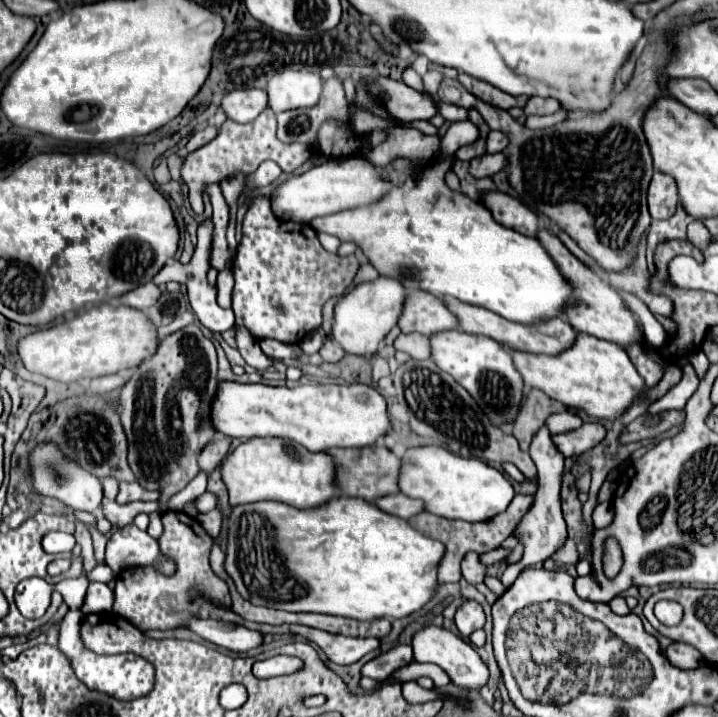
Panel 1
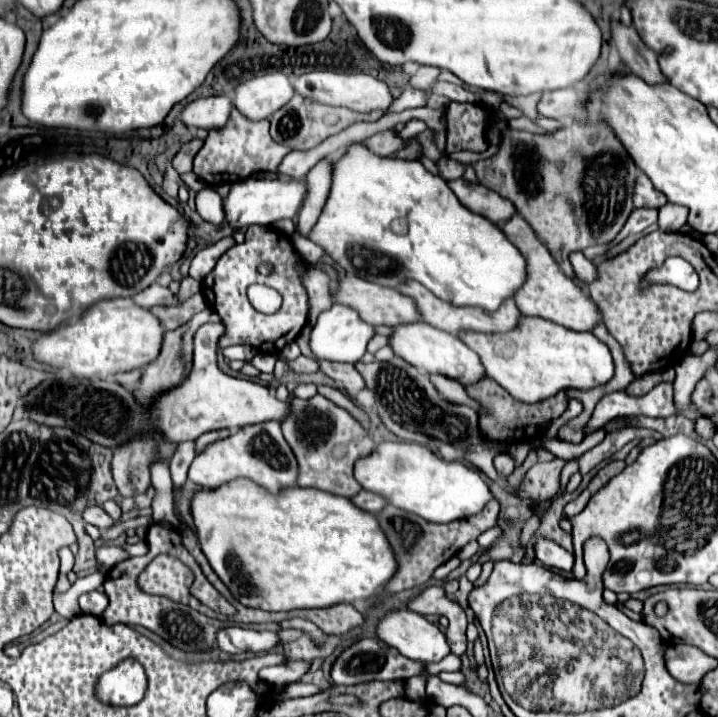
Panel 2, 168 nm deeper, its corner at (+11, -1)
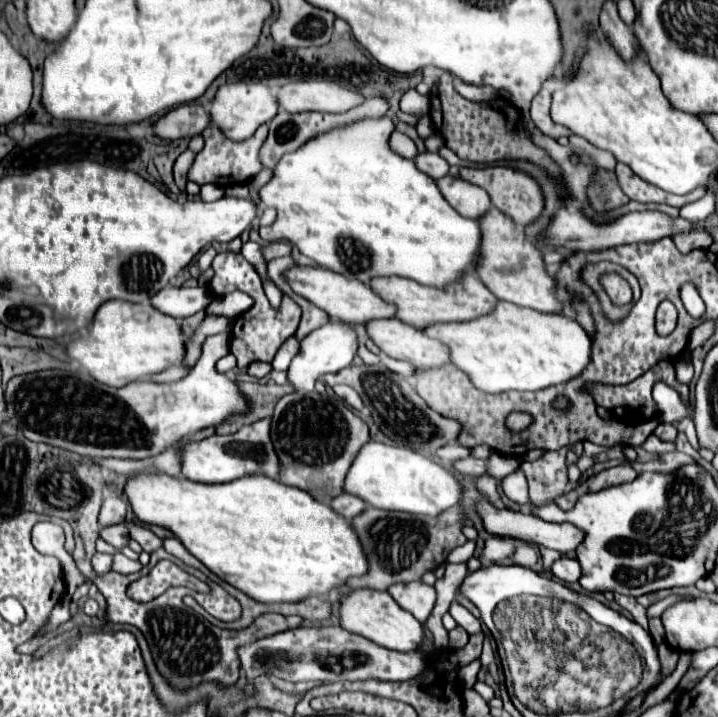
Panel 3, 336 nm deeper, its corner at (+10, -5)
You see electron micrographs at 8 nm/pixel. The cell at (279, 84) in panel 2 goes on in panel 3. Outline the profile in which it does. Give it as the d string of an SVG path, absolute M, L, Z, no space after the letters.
M234 82L222 84L210 102L210 120L220 128L220 132L230 140L250 138L260 124L270 122L278 112L278 102L268 86L260 82Z

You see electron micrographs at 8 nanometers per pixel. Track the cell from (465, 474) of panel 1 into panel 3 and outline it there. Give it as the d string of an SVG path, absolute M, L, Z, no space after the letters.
M372 440L360 448L354 464L350 466L344 480L344 492L362 498L368 506L380 510L402 510L428 516L436 516L446 508L456 506L462 496L462 488L454 474L440 464L406 446L388 446Z

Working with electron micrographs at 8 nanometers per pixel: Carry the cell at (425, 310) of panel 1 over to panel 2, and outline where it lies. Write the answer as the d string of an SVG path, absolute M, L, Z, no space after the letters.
M343 276L337 282L333 296L335 296L335 302L341 302L341 304L355 308L359 312L359 316L373 326L381 326L381 324L383 326L399 326L399 324L413 324L413 322L421 320L421 314L419 314L413 298L409 298L409 296L405 296L399 290L393 290L393 288L381 288L379 284L367 282L363 278Z

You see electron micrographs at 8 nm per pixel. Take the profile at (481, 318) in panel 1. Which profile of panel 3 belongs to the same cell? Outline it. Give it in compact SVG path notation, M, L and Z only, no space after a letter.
M466 272L462 276L462 284L458 288L446 288L446 292L434 292L434 288L422 288L422 284L414 284L414 280L370 280L370 288L382 296L382 300L394 304L398 308L398 320L412 324L414 328L426 328L428 324L434 322L462 322L462 320L474 320L478 316L488 314L494 304L496 296L472 274Z

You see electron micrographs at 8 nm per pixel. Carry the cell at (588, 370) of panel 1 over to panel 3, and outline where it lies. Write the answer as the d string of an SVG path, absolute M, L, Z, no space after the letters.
M498 300L498 308L490 316L468 322L430 324L424 334L448 346L450 360L468 374L472 384L486 394L508 390L538 392L548 386L562 384L580 374L590 362L590 336L572 318L564 314L542 314L522 308L506 300Z

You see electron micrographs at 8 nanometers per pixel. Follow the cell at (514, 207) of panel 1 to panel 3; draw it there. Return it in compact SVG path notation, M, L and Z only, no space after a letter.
M444 176L442 180L436 180L438 190L442 192L442 196L446 198L446 202L458 210L458 214L462 214L464 218L480 218L484 212L490 210L490 198L486 192L482 192L482 188L462 180L462 178L454 178L454 176Z

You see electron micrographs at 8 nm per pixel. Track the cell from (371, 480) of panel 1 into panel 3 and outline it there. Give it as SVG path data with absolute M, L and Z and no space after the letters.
M318 392L282 396L274 408L270 432L278 460L282 460L280 482L306 490L314 500L324 504L344 492L344 476L358 450L370 440L364 420L360 420L340 398L322 396Z

